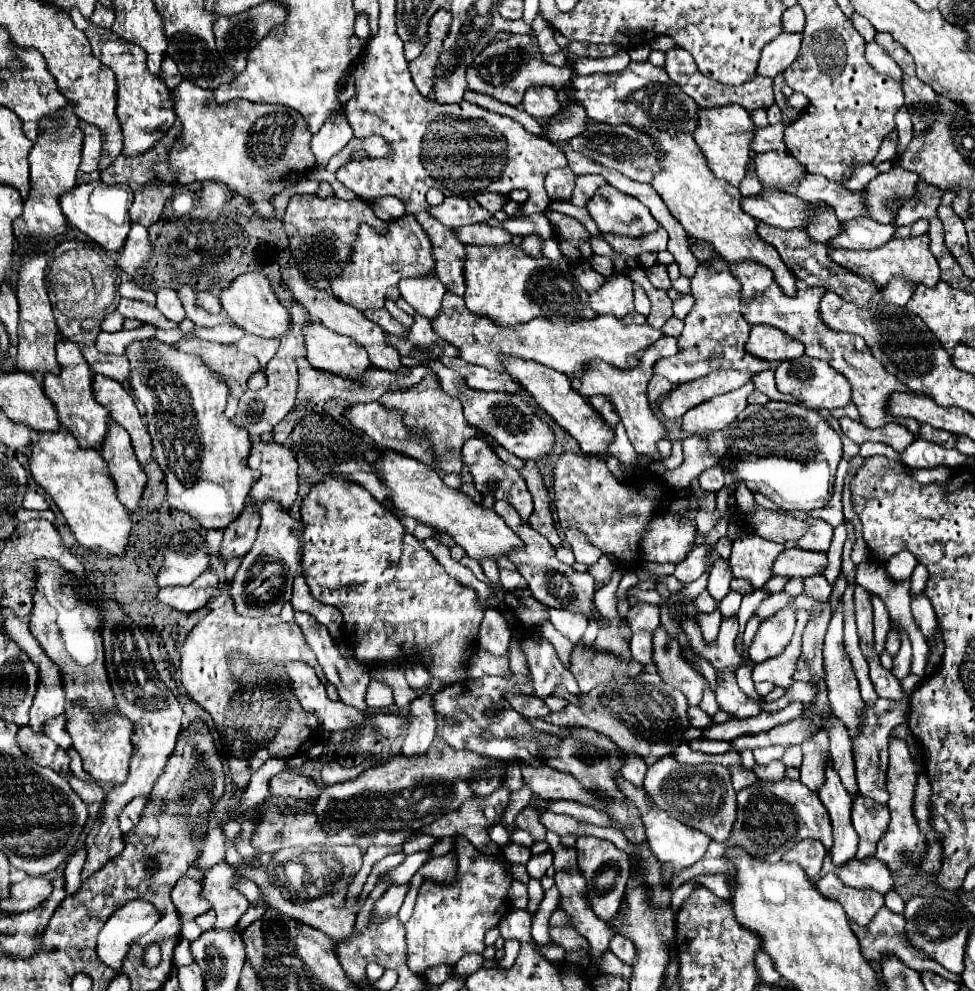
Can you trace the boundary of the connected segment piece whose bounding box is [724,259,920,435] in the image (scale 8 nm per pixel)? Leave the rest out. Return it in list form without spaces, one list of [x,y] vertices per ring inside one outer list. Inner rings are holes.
[[[752,259],[744,261],[724,261],[730,269],[730,273],[740,281],[740,301],[742,301],[742,315],[750,325],[770,325],[784,333],[788,333],[794,339],[800,339],[806,347],[806,355],[828,361],[836,371],[840,371],[852,385],[852,403],[858,407],[862,415],[862,423],[870,429],[878,429],[884,423],[900,423],[910,433],[920,433],[920,423],[916,419],[900,419],[892,417],[888,413],[888,399],[892,393],[914,393],[904,383],[900,383],[894,375],[890,375],[884,365],[872,355],[872,351],[862,343],[864,339],[860,335],[840,333],[830,329],[820,319],[820,301],[826,295],[824,287],[808,287],[804,281],[796,279],[796,295],[790,297],[782,291],[782,287],[776,283],[772,271],[756,263]],[[854,341],[860,341],[856,345]]]

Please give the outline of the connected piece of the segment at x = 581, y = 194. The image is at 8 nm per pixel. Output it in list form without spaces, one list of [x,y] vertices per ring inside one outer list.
[[[576,175],[576,187],[572,191],[570,203],[584,207],[584,203],[588,203],[592,191],[596,191],[600,183],[606,183],[602,175]]]

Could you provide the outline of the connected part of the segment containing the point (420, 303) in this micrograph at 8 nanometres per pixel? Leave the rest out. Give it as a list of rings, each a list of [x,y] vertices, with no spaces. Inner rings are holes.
[[[436,275],[408,277],[400,281],[400,295],[416,309],[418,315],[424,315],[428,319],[436,317],[436,311],[440,311],[440,301],[444,293],[446,287]]]

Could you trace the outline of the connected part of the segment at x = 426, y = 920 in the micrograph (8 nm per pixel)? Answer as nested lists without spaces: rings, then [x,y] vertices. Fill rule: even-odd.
[[[460,839],[456,849],[456,859],[458,859],[458,877],[456,883],[450,887],[444,887],[434,881],[424,881],[420,887],[414,913],[406,921],[406,965],[422,975],[426,969],[436,967],[436,965],[456,965],[460,957],[466,953],[482,953],[486,949],[484,945],[484,933],[492,927],[498,927],[500,919],[508,913],[510,903],[508,903],[508,887],[512,881],[508,863],[502,855],[484,855],[480,853],[472,843],[466,839]]]

